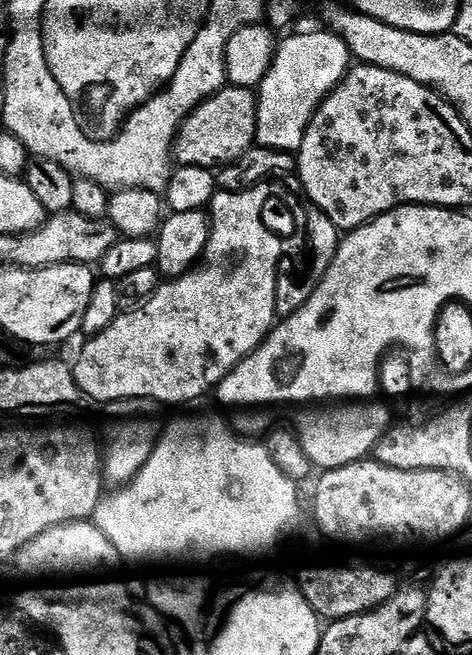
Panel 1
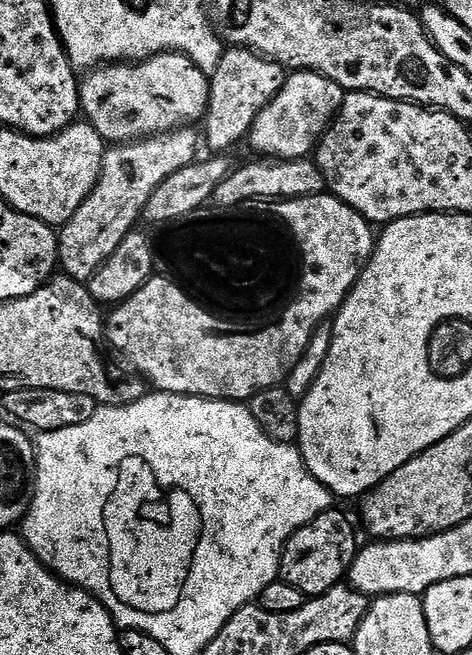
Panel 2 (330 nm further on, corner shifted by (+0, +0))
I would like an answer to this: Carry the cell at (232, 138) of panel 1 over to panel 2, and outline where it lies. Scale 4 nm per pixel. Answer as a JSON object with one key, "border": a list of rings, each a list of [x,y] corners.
{"border":[[[162,52],[149,60],[139,62],[113,62],[91,69],[85,76],[88,77],[80,80],[83,119],[91,124],[94,130],[98,130],[100,137],[112,146],[131,144],[149,136],[175,132],[177,128],[186,128],[203,121],[208,114],[209,73],[181,52]]]}

